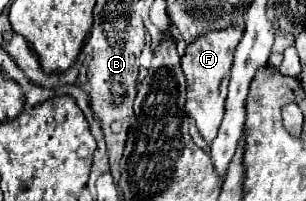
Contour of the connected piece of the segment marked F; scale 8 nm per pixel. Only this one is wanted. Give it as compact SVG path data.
M230 25L228 29L222 29L222 31L204 33L188 45L182 57L182 69L188 81L186 109L188 109L188 115L196 121L198 133L206 139L206 143L212 143L216 139L220 121L224 117L226 97L228 97L228 73L234 61L236 45L240 43L242 35L244 35L244 25Z

